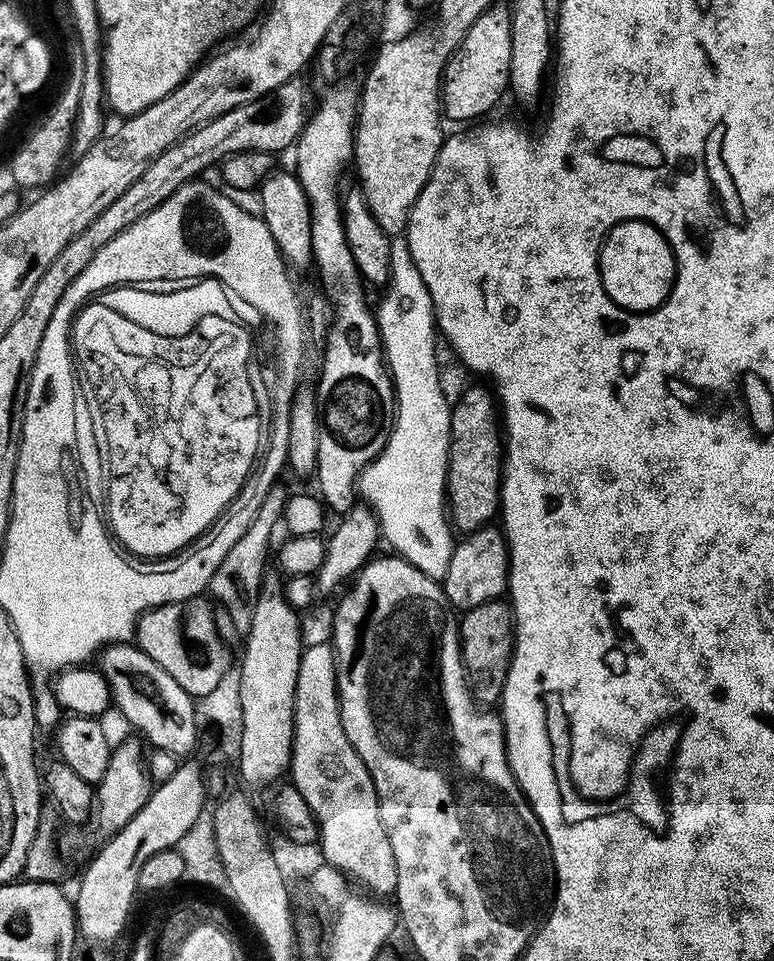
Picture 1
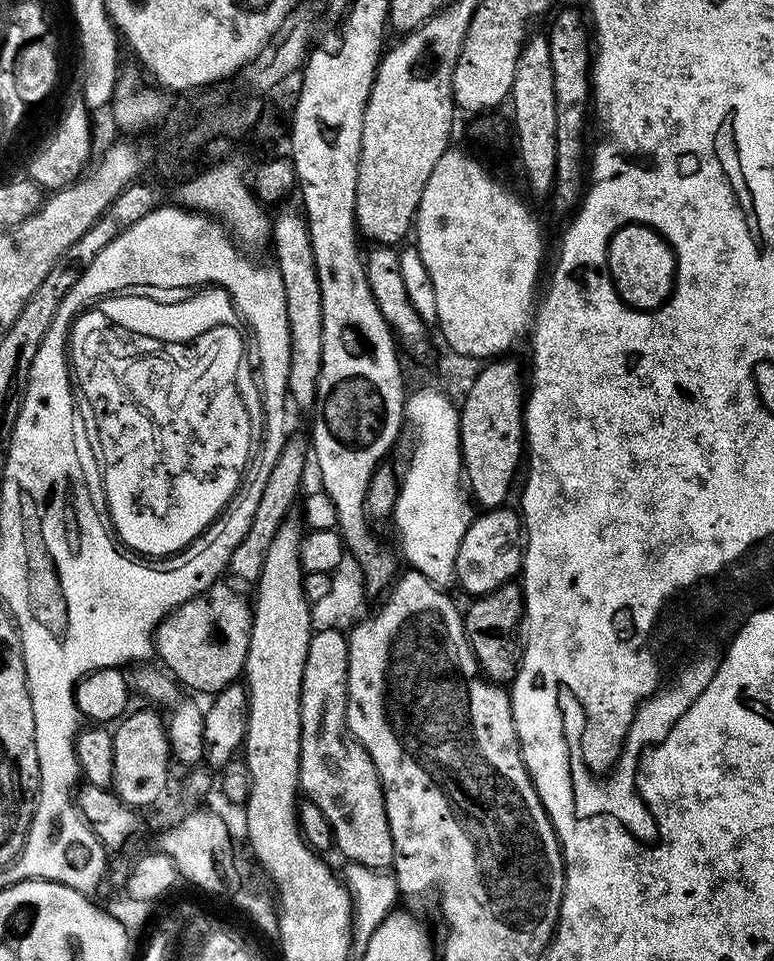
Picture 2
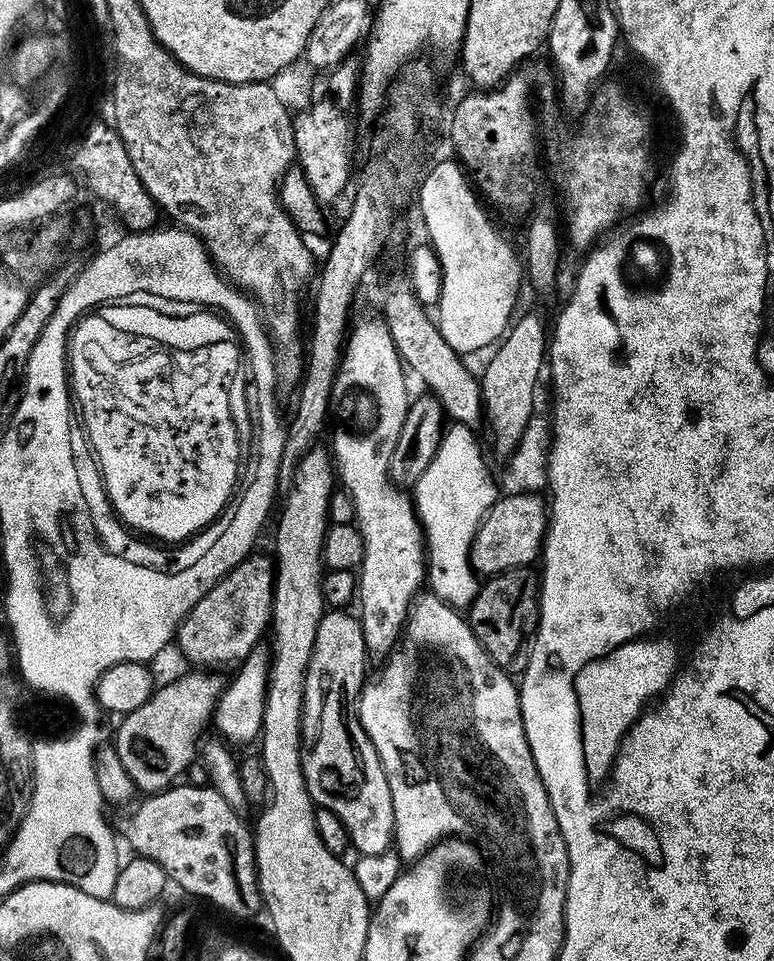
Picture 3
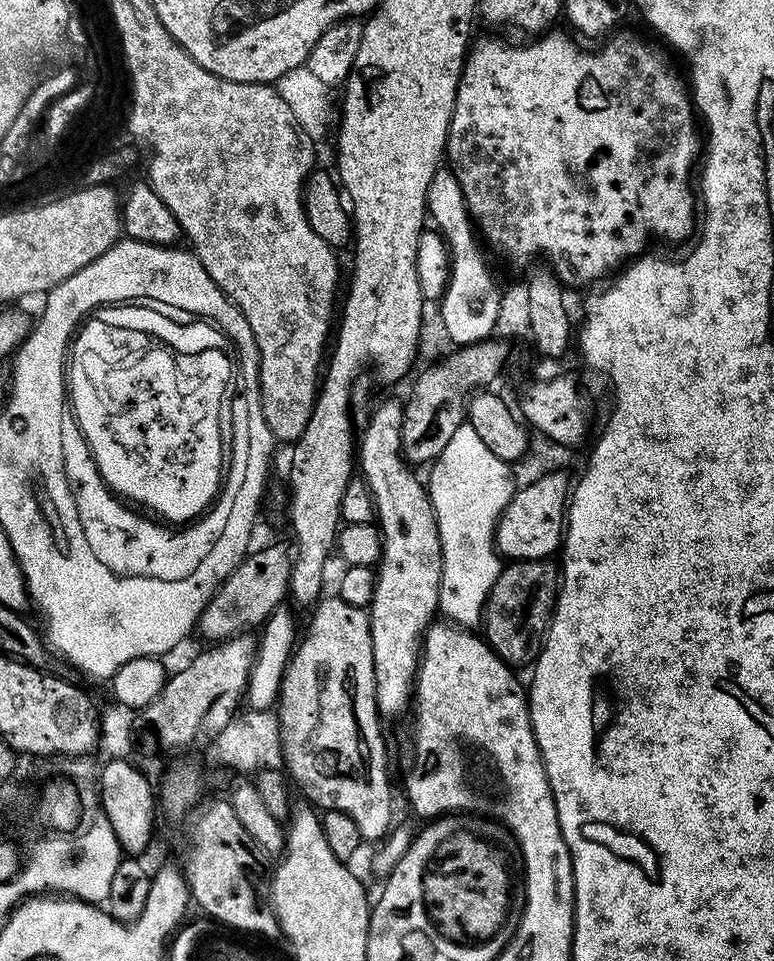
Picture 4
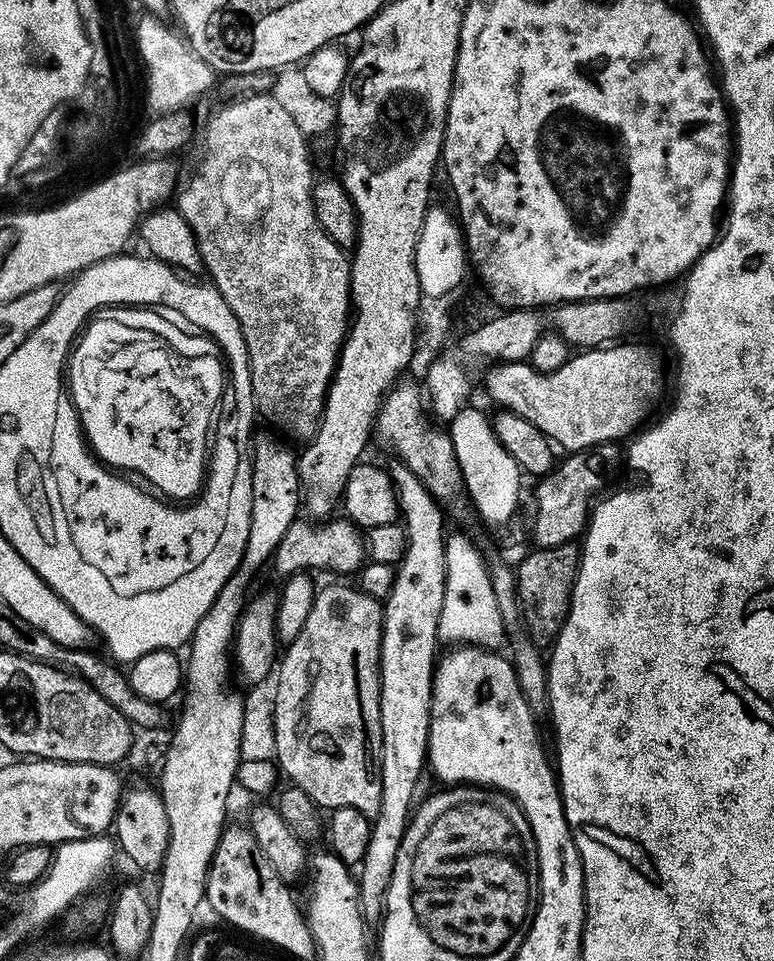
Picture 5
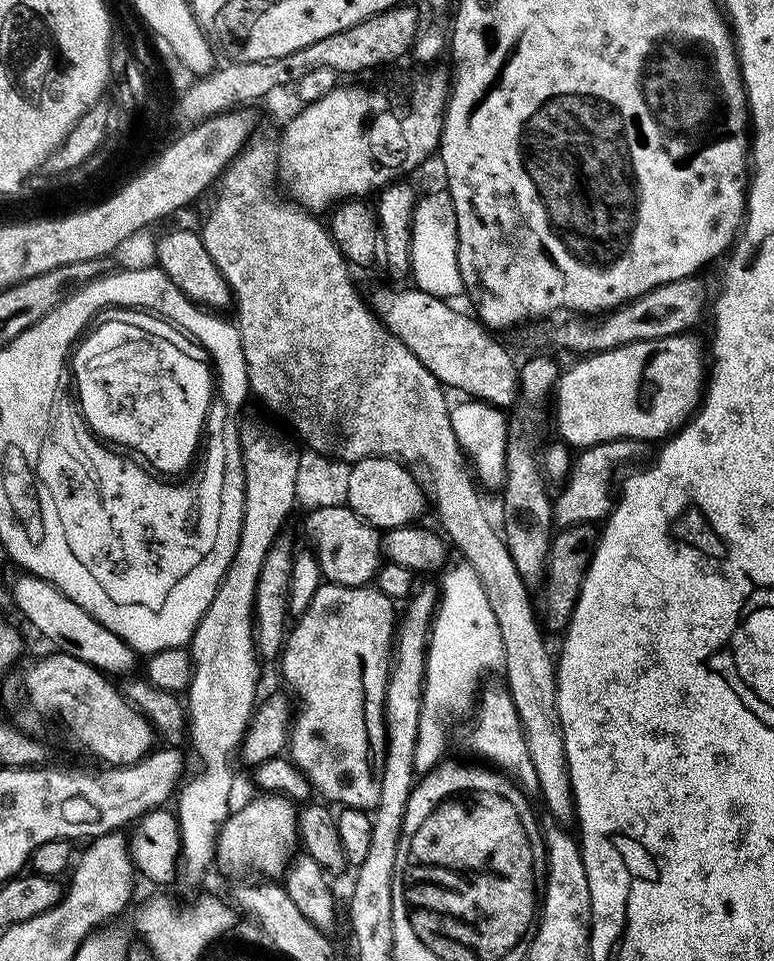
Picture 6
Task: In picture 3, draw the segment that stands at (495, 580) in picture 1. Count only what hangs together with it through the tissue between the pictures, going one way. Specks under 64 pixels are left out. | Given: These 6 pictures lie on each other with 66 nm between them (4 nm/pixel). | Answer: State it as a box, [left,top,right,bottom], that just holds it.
[468,491,549,578]

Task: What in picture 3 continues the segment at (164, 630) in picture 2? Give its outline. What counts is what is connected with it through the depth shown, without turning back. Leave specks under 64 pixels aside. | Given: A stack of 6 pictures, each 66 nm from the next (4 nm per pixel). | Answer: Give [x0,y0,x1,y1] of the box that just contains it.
[174,554,276,670]

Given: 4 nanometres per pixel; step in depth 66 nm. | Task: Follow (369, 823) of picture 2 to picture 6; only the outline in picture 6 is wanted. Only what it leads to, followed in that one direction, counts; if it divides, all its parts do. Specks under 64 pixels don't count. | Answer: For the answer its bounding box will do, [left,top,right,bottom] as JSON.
[278,583,398,809]

